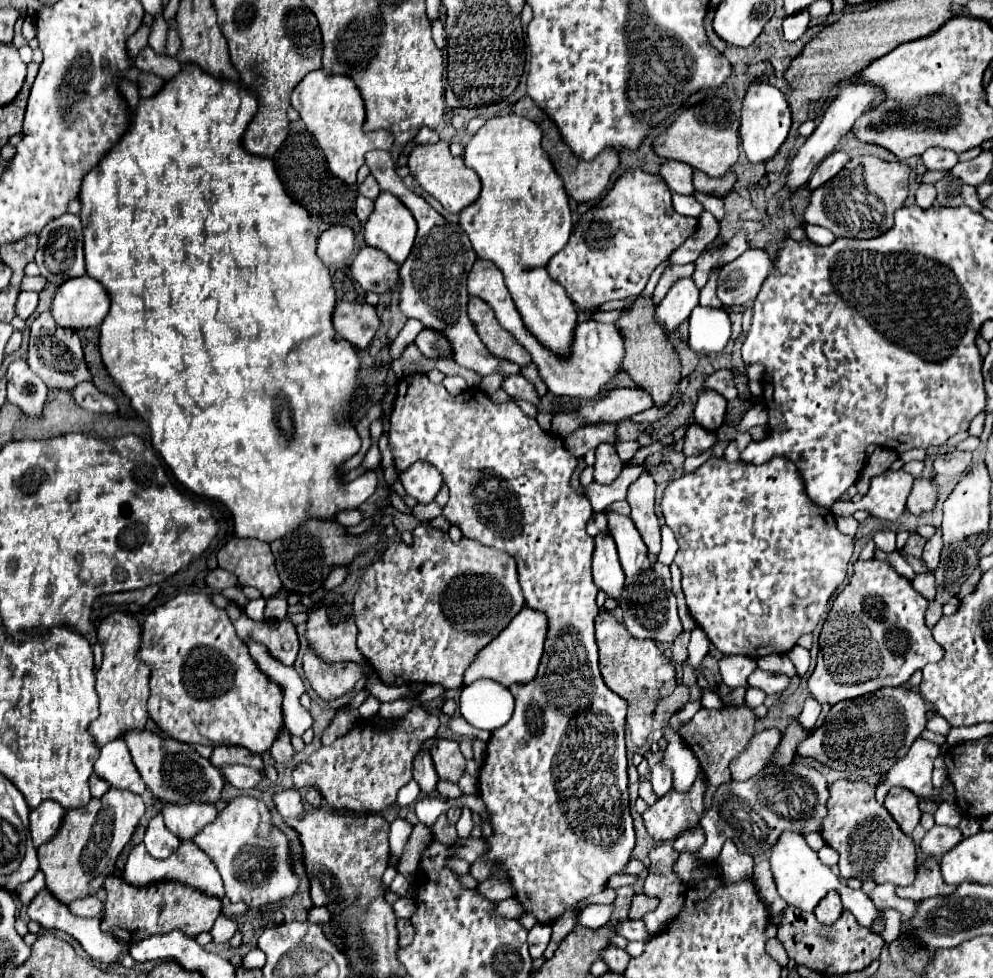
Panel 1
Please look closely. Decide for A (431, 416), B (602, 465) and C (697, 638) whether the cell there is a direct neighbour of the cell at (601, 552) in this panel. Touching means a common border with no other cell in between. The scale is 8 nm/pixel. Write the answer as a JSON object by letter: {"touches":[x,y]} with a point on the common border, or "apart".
{"A":{"touches":[591,566]},"B":"apart","C":"apart"}

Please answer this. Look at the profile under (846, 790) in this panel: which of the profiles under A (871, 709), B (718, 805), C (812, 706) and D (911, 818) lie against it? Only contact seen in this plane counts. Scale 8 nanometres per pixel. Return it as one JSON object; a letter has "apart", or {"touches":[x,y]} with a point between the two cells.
{"A":{"touches":[855,779]},"B":{"touches":[827,809]},"C":"apart","D":{"touches":[896,821]}}

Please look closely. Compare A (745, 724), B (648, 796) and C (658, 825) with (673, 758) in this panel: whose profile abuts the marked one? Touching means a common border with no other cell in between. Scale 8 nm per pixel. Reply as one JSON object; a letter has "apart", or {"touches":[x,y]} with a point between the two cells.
{"A":{"touches":[690,750]},"B":"apart","C":{"touches":[691,788]}}

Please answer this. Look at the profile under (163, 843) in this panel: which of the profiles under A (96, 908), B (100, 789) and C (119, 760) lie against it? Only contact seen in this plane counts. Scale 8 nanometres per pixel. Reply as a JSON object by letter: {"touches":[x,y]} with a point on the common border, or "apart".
{"A":"apart","B":"apart","C":"apart"}

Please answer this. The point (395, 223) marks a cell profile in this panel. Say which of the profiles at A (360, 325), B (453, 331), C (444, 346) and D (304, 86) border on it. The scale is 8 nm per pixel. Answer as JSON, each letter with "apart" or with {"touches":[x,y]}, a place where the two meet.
{"A":"apart","B":{"touches":[412,216]},"C":"apart","D":"apart"}

